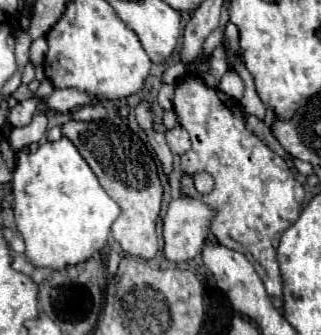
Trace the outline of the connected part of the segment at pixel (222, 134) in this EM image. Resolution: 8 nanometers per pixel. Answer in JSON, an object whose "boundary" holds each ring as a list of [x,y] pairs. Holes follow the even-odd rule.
{"boundary":[[[183,78],[177,84],[173,106],[179,124],[189,132],[191,150],[181,156],[181,188],[187,196],[199,198],[217,210],[211,230],[219,244],[233,248],[233,240],[245,248],[255,262],[259,262],[263,284],[269,296],[283,296],[283,278],[277,262],[277,248],[281,234],[299,218],[303,186],[293,178],[293,172],[271,152],[253,132],[245,128],[245,114],[237,100],[221,90],[207,88],[201,78]],[[209,172],[213,176],[213,190],[199,194],[193,176]]]}

